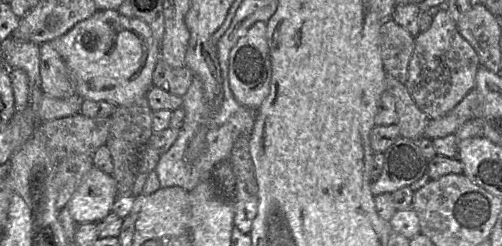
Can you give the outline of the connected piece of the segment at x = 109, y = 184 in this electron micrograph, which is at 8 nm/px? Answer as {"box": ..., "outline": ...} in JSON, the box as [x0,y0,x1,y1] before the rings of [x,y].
{"box":[67,167,117,223],"outline":[[[92,167],[67,203],[72,219],[78,223],[96,223],[112,212],[117,199],[115,179]]]}

